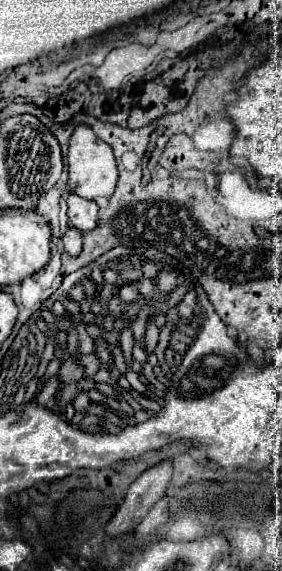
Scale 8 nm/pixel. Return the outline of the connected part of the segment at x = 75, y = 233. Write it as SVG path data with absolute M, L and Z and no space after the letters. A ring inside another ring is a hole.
M69 226L63 234L65 252L71 256L77 256L81 252L81 242L83 242L83 234L79 230L73 230L73 226Z

